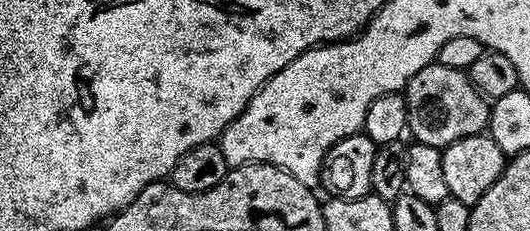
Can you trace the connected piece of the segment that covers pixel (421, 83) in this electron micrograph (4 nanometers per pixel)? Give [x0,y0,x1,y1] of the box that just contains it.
[405,60,491,147]

